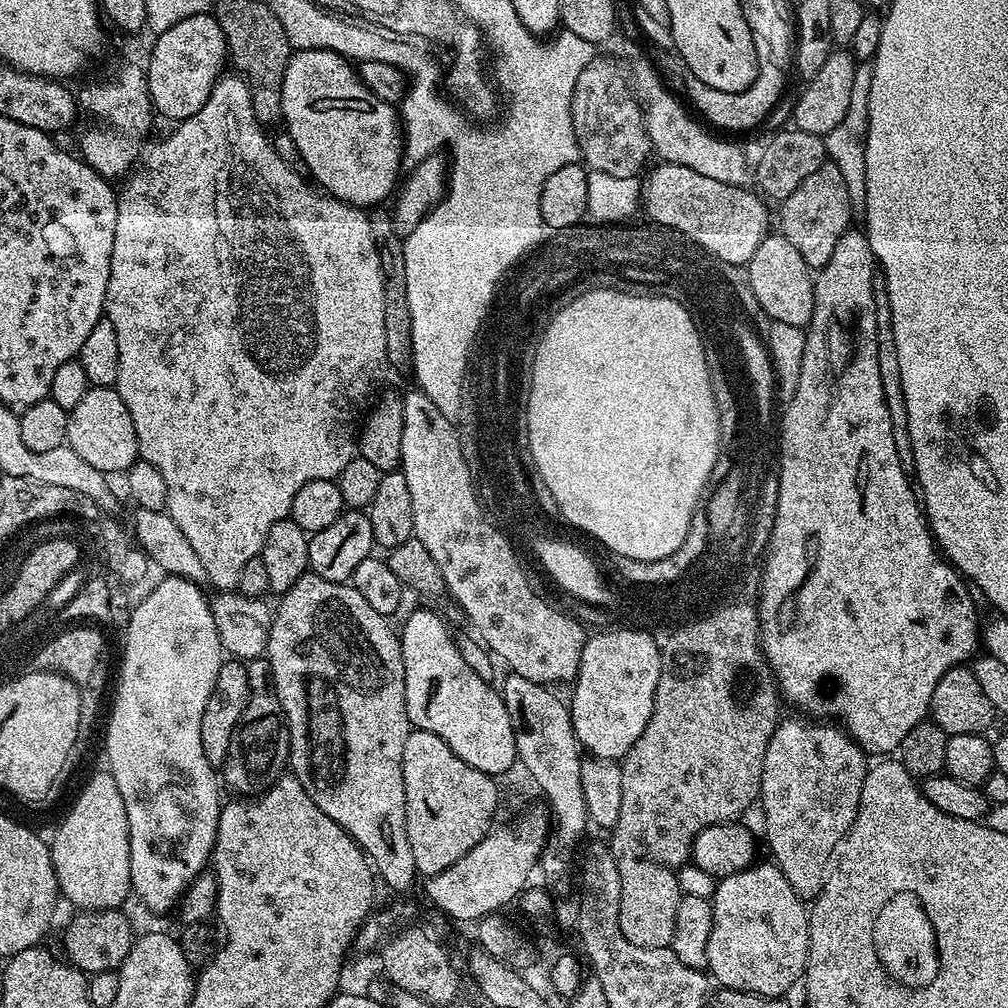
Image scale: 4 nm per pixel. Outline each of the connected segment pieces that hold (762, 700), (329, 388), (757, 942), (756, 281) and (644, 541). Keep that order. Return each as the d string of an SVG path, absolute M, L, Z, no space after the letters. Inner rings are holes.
M728 608L728 612L720 612L720 616L712 616L712 620L704 620L704 624L685 628L668 647L664 665L660 667L650 722L646 722L646 730L642 730L638 742L634 742L634 746L630 746L623 760L619 761L622 772L622 808L618 813L616 825L610 832L610 851L618 866L618 878L622 878L622 902L618 910L618 922L626 942L634 942L634 946L647 948L667 948L671 945L674 938L674 918L678 918L678 902L682 895L676 872L673 870L679 869L691 857L694 838L702 834L706 826L739 821L743 817L740 815L751 804L753 807L759 801L766 746L782 719L780 704L782 705L780 689L776 686L776 678L768 665L768 659L764 656L764 649L760 646L760 619L752 620L752 612L748 612L748 608Z
M239 74L221 76L219 82L214 86L214 90L210 90L210 98L206 98L202 110L198 110L198 114L190 114L190 118L179 121L173 128L176 129L161 144L156 144L152 149L150 149L151 147L147 149L142 163L131 173L130 179L127 181L129 184L125 186L124 192L122 188L116 201L118 226L114 226L114 250L110 258L110 282L106 282L104 316L114 326L114 334L118 334L118 378L114 387L122 398L122 402L126 402L126 410L130 410L130 418L134 418L134 430L140 447L139 459L150 462L150 466L155 466L161 472L162 479L166 482L166 494L168 495L166 513L178 524L178 529L182 530L190 545L194 546L199 561L205 567L207 583L212 583L216 590L236 590L238 589L238 578L242 578L242 570L245 568L246 562L250 562L250 558L259 556L261 550L264 549L264 539L270 534L270 526L274 526L274 522L279 520L289 519L294 494L298 494L298 490L302 490L302 486L306 486L306 482L335 480L339 476L342 466L346 466L346 462L350 462L358 454L358 433L362 427L362 414L369 411L374 397L381 391L380 383L384 380L384 371L389 371L390 368L386 354L382 266L379 265L378 246L375 244L373 234L371 234L369 213L365 209L356 208L344 200L337 200L335 196L329 196L323 191L317 190L307 179L304 181L300 177L301 173L297 169L286 166L286 162L282 162L282 158L278 158L269 133L264 133L267 131L254 118L254 106L250 106L248 81L243 76Z
M761 862L753 863L752 867L743 868L741 872L735 872L734 874L723 877L723 879L717 883L716 892L711 899L712 925L710 926L710 938L706 946L706 954L708 955L707 971L710 973L711 979L721 988L733 988L734 990L753 992L754 994L762 994L763 996L783 997L785 994L788 994L784 992L790 991L795 984L797 987L797 985L801 983L804 968L808 964L808 918L810 912L806 907L805 901L800 899L800 895L796 893L794 886L790 886L790 882L786 882L782 870L777 868L775 863L760 863Z
M769 234L754 250L746 265L749 286L757 299L757 306L769 321L787 322L789 326L807 329L814 314L813 269L808 267L806 258L798 254L795 246L790 246L786 238L779 234Z
M622 291L619 295L612 295L612 292L598 292L595 295L584 297L577 304L573 304L568 308L568 311L564 311L555 324L552 324L551 332L548 332L547 339L543 342L543 348L540 348L540 360L536 360L536 392L532 392L531 421L528 423L528 442L526 445L527 451L532 451L532 460L536 463L536 472L540 475L541 482L548 487L549 493L547 492L547 495L550 497L551 503L558 509L559 515L564 515L574 527L588 532L584 534L595 541L600 541L610 551L617 552L626 558L638 558L639 560L666 558L666 554L674 554L674 550L678 550L682 538L686 538L686 530L690 530L690 518L701 503L700 495L703 494L704 487L707 486L708 479L711 478L712 471L716 468L716 459L722 456L722 443L720 441L722 431L722 423L720 424L721 409L718 407L712 393L711 374L708 372L707 358L700 332L693 320L686 324L686 313L688 313L686 309L676 307L676 304L669 303L667 300L652 300L652 306L658 306L658 308L646 308L646 302L650 302L650 300L641 299L635 294L625 291Z

